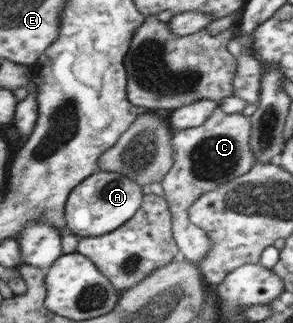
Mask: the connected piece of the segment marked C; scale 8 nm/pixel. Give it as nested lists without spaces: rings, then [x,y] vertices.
[[[220,107],[200,126],[177,131],[172,139],[173,165],[161,181],[164,197],[170,204],[174,217],[174,237],[183,258],[194,263],[203,259],[212,246],[211,237],[190,221],[190,208],[204,193],[216,190],[228,182],[247,175],[255,166],[251,136],[254,134],[252,120],[242,113],[226,114]]]

